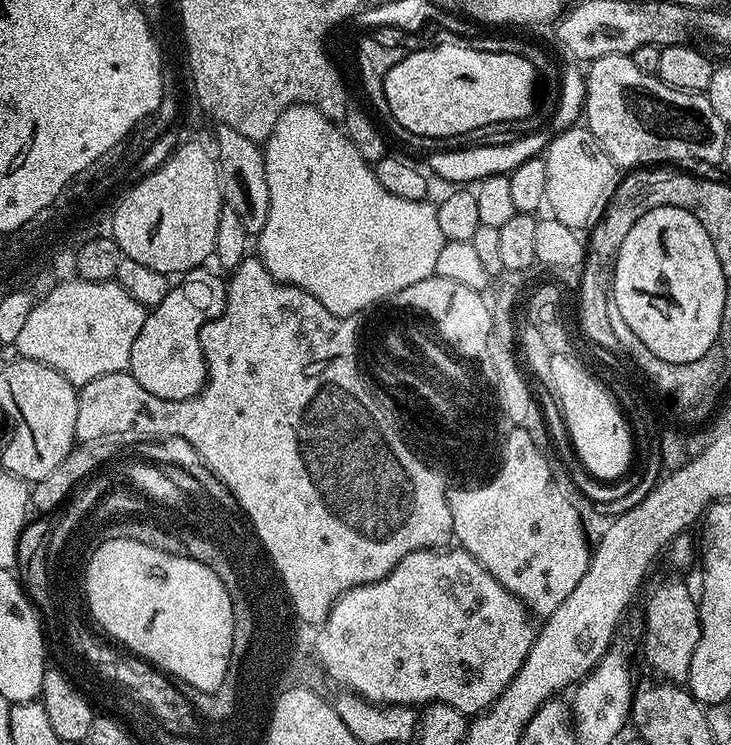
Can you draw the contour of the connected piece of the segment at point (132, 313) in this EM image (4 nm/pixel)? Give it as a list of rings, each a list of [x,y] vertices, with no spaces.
[[[71,279],[54,285],[35,301],[16,340],[21,357],[48,364],[77,386],[94,382],[102,374],[129,371],[134,338],[144,325],[145,306],[115,279]]]

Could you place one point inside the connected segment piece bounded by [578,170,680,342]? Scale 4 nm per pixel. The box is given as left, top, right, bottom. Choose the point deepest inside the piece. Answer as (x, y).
(635, 195)

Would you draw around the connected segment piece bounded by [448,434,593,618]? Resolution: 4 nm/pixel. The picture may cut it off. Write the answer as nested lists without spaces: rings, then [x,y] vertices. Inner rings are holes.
[[[520,434],[506,438],[506,451],[502,455],[504,472],[500,472],[496,484],[488,484],[488,488],[480,488],[480,492],[456,492],[456,496],[452,496],[448,504],[452,534],[455,543],[469,552],[506,591],[514,594],[533,617],[543,618],[570,595],[570,590],[574,590],[578,582],[582,582],[593,549],[584,533],[579,510],[564,500],[562,493],[556,492],[556,480],[548,469],[547,458],[540,454],[532,458],[531,438]]]

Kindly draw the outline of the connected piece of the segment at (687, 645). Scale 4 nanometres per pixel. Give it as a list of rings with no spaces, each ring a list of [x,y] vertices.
[[[668,580],[665,584],[660,584],[648,596],[648,605],[644,608],[644,660],[652,667],[653,677],[659,678],[661,681],[669,684],[683,685],[690,674],[690,658],[694,654],[694,646],[698,646],[698,638],[700,637],[700,610],[698,607],[697,597],[691,592],[686,585],[680,580]]]

